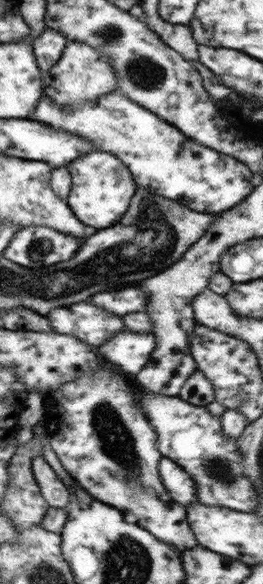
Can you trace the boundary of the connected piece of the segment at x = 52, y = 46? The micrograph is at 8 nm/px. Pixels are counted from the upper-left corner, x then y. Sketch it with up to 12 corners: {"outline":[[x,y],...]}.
{"outline":[[46,28],[33,47],[41,71],[61,57],[68,39]]}

